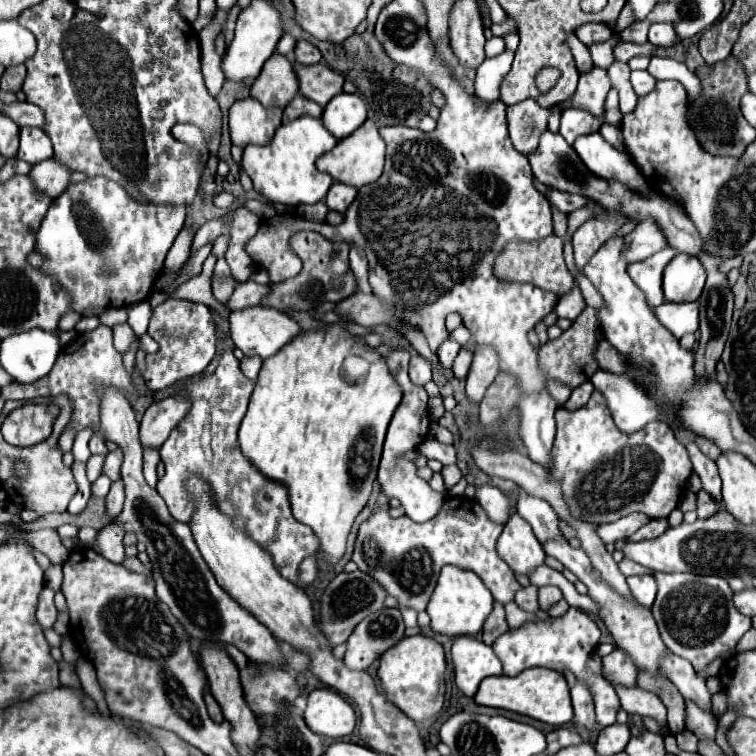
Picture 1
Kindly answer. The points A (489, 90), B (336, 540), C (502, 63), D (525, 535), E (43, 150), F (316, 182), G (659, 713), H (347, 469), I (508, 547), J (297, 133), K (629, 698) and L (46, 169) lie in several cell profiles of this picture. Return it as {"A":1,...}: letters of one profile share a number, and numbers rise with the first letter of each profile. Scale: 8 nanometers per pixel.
{"A":1,"B":2,"C":1,"D":3,"E":4,"F":5,"G":6,"H":2,"I":3,"J":5,"K":6,"L":7}

